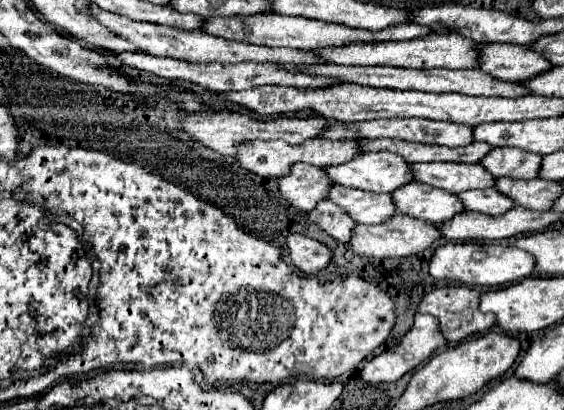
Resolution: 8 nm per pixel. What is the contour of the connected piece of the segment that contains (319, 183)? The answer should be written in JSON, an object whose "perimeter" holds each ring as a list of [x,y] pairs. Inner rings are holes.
{"perimeter":[[[293,164],[289,174],[275,178],[281,196],[297,210],[313,210],[315,202],[327,198],[327,186],[333,182],[323,174],[321,168],[311,164]]]}

